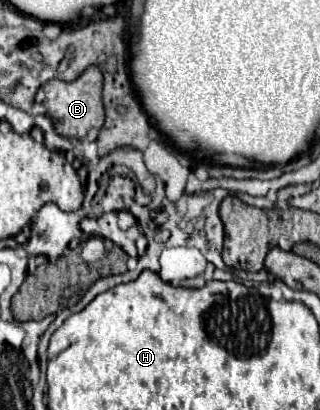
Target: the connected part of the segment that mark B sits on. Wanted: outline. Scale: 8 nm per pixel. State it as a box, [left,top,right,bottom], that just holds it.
[45,66,103,138]

